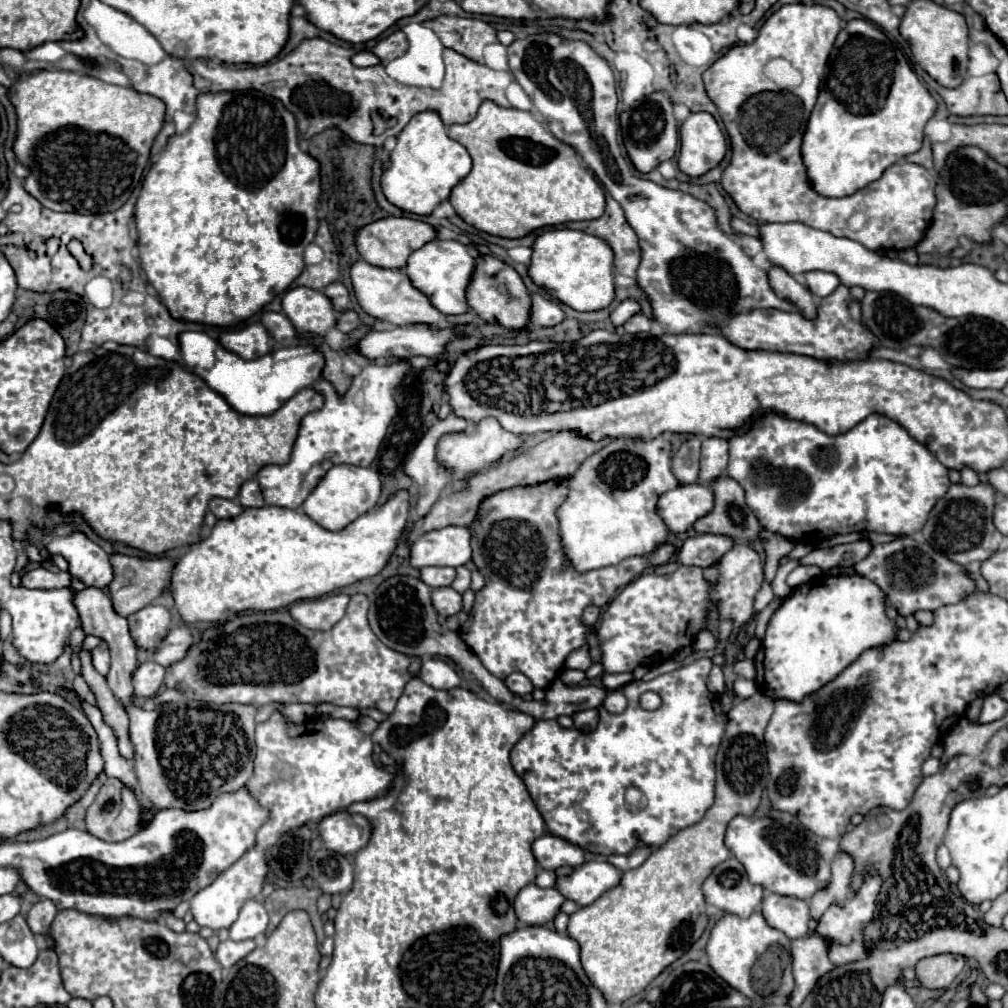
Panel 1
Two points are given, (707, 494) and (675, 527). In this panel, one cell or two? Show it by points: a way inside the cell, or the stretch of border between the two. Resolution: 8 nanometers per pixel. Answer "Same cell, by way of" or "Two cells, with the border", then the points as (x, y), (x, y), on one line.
Same cell, by way of (690, 511)

